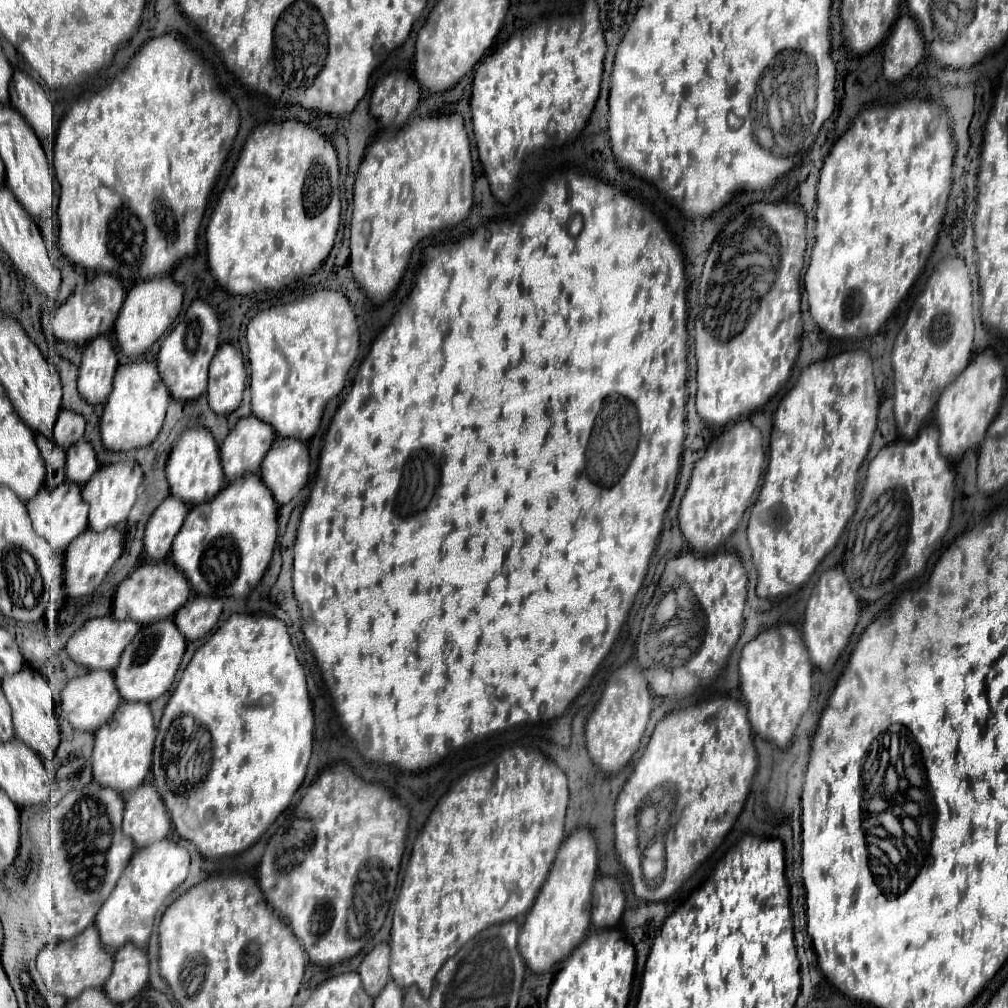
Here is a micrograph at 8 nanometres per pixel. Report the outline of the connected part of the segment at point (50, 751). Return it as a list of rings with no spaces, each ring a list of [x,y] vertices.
[[[25,665],[19,673],[15,673],[11,677],[3,677],[1,689],[13,711],[15,735],[27,747],[31,747],[43,761],[51,761],[61,737],[59,737],[59,725],[57,725],[55,711],[53,711],[53,695],[51,695],[51,689],[49,689],[45,677],[39,671]]]

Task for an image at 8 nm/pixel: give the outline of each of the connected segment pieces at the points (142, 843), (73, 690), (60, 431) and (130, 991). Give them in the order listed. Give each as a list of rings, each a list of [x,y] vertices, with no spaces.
[[[143,783],[135,793],[129,793],[125,801],[123,833],[133,839],[137,847],[147,847],[161,841],[171,831],[171,817],[159,791],[153,783]]]
[[[95,669],[85,675],[69,679],[65,689],[61,691],[61,709],[67,717],[67,721],[79,731],[95,733],[103,723],[107,723],[111,719],[111,715],[115,713],[119,703],[121,703],[121,695],[115,687],[113,673],[105,671],[105,669]]]
[[[61,409],[53,431],[55,443],[67,449],[83,437],[83,431],[85,431],[85,419],[79,413],[71,413],[71,409]]]
[[[123,945],[113,957],[113,973],[103,985],[107,997],[121,1005],[135,997],[149,979],[149,955],[137,945]]]

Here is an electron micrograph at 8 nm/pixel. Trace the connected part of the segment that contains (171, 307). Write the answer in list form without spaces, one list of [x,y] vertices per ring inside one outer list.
[[[171,275],[153,277],[151,281],[137,281],[133,289],[129,289],[123,309],[119,311],[119,317],[115,321],[115,333],[123,353],[133,357],[145,353],[153,345],[153,341],[157,341],[169,329],[169,325],[181,311],[181,305],[183,287]]]

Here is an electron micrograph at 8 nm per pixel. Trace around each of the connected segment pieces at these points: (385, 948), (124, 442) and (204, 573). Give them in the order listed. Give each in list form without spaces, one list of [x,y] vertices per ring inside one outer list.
[[[387,943],[375,945],[363,957],[363,961],[359,965],[359,975],[361,975],[363,989],[367,991],[367,995],[377,997],[379,991],[389,981],[389,959],[391,959],[391,949]]]
[[[131,361],[117,367],[113,379],[113,391],[107,397],[101,417],[101,439],[111,451],[135,449],[149,445],[161,431],[171,395],[159,377],[155,361]]]
[[[255,473],[231,481],[211,501],[191,507],[171,547],[173,563],[185,573],[193,591],[211,597],[245,597],[261,581],[277,541],[277,505]]]

